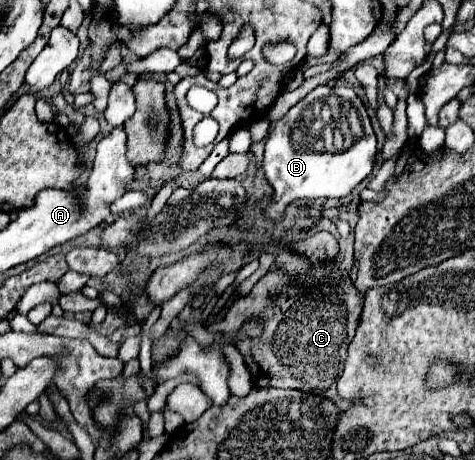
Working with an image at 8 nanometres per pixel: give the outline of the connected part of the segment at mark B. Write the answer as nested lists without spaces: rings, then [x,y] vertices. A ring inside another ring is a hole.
[[[320,85],[298,101],[276,125],[266,141],[264,173],[274,187],[274,205],[270,219],[277,223],[283,218],[288,203],[294,199],[340,199],[350,195],[376,165],[376,135],[368,121],[368,113],[354,89],[346,85]],[[310,107],[310,119],[298,119]],[[348,109],[356,109],[362,125],[362,135],[354,141],[334,141],[334,129],[324,127],[324,117],[346,117]]]

